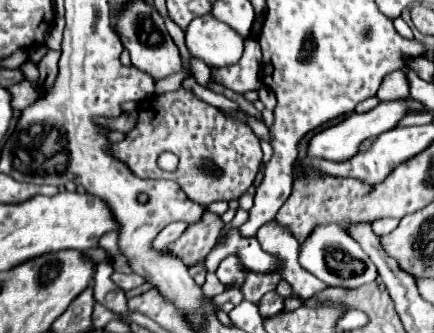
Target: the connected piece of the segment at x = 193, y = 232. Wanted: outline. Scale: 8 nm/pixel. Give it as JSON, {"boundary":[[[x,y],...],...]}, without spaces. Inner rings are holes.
{"boundary":[[[206,212],[204,222],[190,224],[188,230],[182,234],[182,238],[178,238],[174,242],[174,246],[168,246],[168,250],[172,250],[172,254],[180,254],[180,258],[184,258],[186,266],[202,262],[204,254],[206,254],[204,250],[214,248],[222,226],[224,226],[224,222],[216,214]]]}

